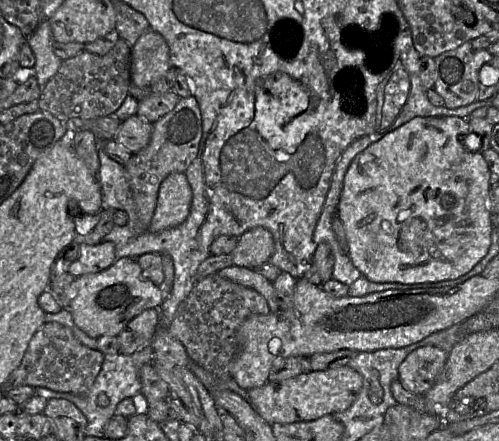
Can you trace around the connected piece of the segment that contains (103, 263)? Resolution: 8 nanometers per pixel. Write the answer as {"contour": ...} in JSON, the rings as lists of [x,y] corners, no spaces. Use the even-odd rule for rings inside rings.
{"contour":[[[102,241],[97,245],[82,243],[78,248],[78,259],[68,272],[74,277],[98,273],[109,268],[115,261],[115,245],[112,242]]]}

